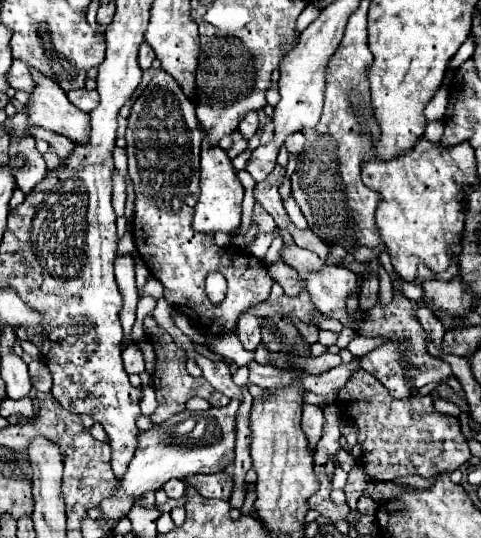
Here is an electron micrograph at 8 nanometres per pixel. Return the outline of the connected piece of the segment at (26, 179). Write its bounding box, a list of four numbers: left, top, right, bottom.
[16,136,48,194]

